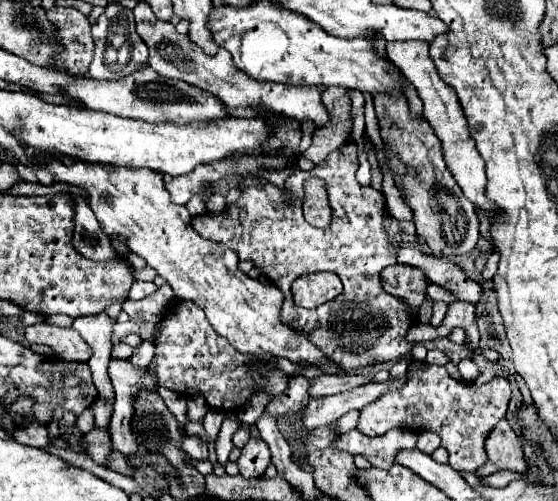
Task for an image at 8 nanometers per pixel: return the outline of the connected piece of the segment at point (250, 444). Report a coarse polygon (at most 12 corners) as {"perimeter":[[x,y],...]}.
{"perimeter":[[250,438],[238,458],[244,478],[258,478],[270,464],[268,444]]}

